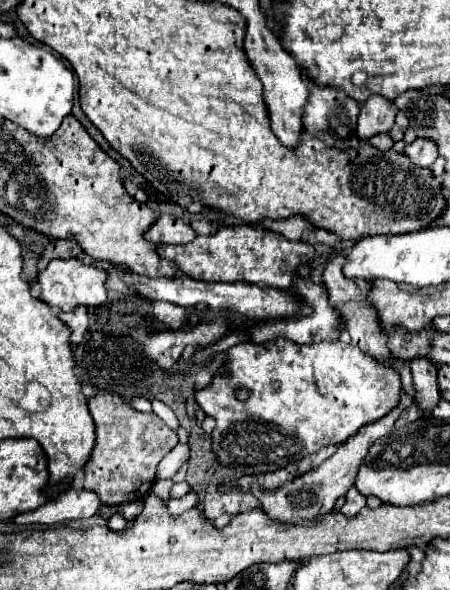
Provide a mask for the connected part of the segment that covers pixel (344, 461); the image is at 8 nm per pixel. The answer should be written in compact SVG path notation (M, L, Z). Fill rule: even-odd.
M402 390L400 404L398 404L388 416L380 418L378 422L372 422L372 424L364 426L364 428L356 434L356 438L352 436L352 438L350 438L344 446L340 446L338 452L336 452L332 458L328 458L320 468L310 470L308 474L294 478L292 482L288 482L286 486L280 486L278 490L270 490L270 492L268 492L268 490L262 490L260 486L250 486L250 492L262 502L262 510L264 510L274 522L294 524L294 522L314 520L314 518L318 518L318 516L322 516L322 514L328 514L328 512L334 508L334 502L336 502L340 496L344 496L344 494L348 492L348 488L352 486L352 482L354 482L354 478L356 478L356 470L358 470L360 462L364 460L364 456L366 456L366 452L368 452L368 446L370 446L376 438L386 436L386 434L392 430L396 418L398 418L398 416L406 410L406 406L410 406L412 402L414 402L414 400Z

